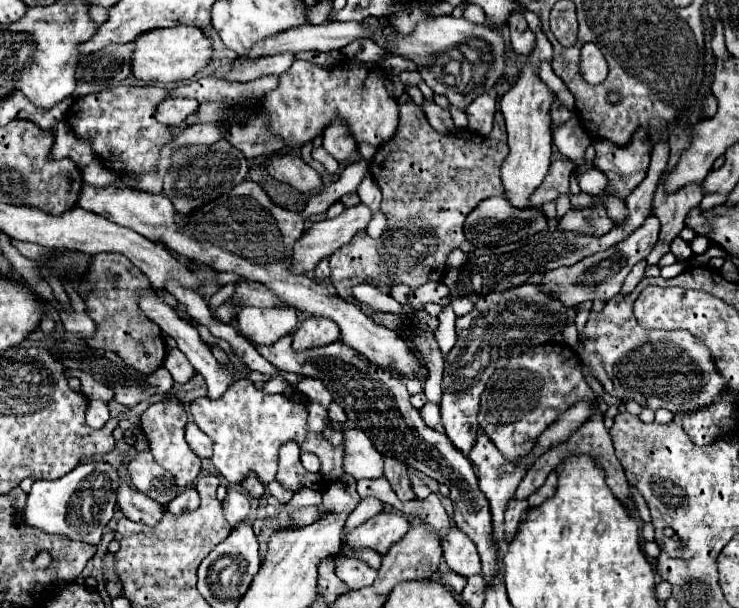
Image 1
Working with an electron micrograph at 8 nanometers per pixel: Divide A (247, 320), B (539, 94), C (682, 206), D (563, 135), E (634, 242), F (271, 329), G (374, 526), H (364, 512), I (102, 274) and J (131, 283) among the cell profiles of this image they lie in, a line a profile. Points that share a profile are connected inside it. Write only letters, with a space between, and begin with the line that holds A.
A F
B
C
D
E
G
H
I J

